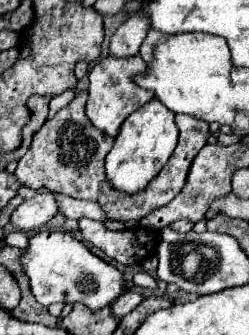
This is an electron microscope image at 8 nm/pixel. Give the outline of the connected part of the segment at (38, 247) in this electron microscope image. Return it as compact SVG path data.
M40 230L28 238L26 252L20 256L20 264L30 278L30 290L42 306L54 302L82 302L90 310L100 310L118 298L124 290L122 274L94 256L80 240L68 232L58 230Z

